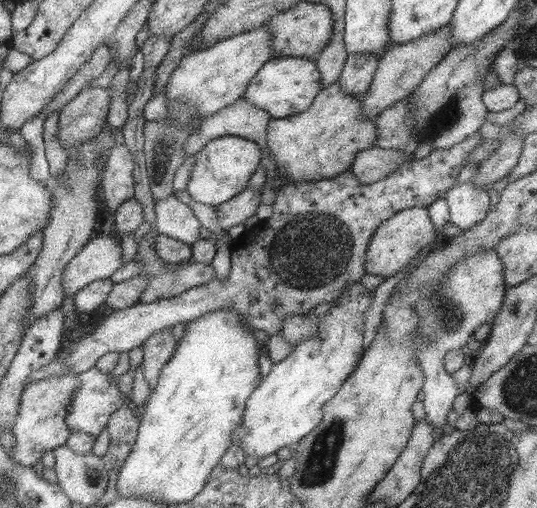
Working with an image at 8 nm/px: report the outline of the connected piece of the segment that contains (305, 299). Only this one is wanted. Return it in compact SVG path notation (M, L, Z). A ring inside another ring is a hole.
M477 131L447 149L430 151L425 159L404 162L376 183L359 184L345 171L331 179L297 181L279 188L271 216L243 232L240 237L244 248L230 252L231 265L223 279L213 278L204 286L187 289L173 297L159 298L152 303L138 302L127 309L112 311L91 334L71 340L67 353L61 351L61 357L29 375L26 383L65 372L83 373L104 353L128 352L142 346L144 339L156 331L177 323L186 324L200 315L222 309L236 311L245 325L269 335L265 344L267 356L276 364L293 348L284 338L284 319L306 313L320 303L332 302L349 283L359 280L366 273L366 249L375 228L397 211L417 206L426 208L442 198L467 164L469 151L483 140ZM261 267L267 269L265 279L257 277L257 269Z

